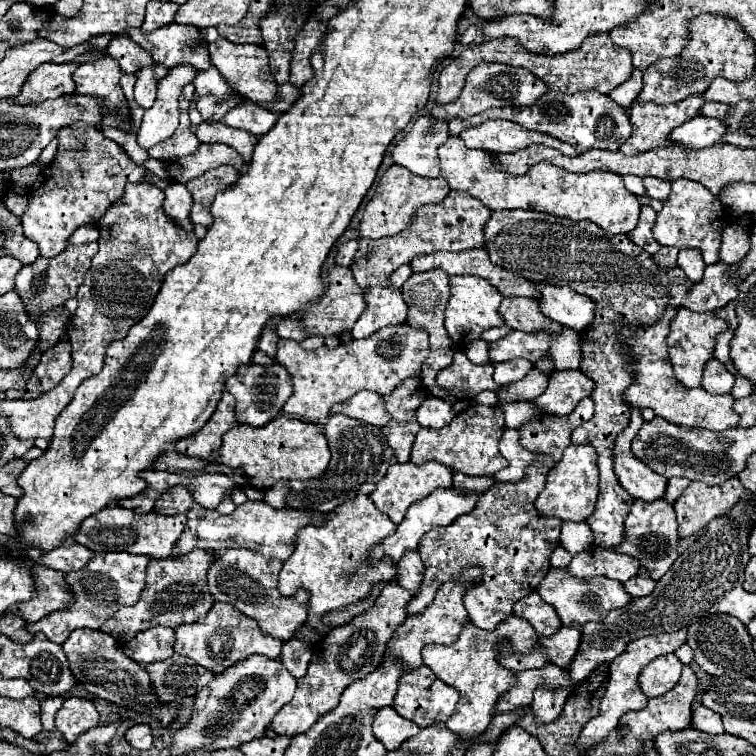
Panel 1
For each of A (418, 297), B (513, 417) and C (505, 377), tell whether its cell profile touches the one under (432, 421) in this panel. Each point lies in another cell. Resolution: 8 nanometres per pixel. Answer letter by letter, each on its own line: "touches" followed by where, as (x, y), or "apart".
A: touches (440, 397)
B: apart
C: apart

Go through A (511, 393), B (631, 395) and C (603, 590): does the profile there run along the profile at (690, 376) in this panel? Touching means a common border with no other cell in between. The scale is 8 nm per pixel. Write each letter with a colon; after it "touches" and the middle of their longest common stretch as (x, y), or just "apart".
A: apart
B: touches (670, 358)
C: apart

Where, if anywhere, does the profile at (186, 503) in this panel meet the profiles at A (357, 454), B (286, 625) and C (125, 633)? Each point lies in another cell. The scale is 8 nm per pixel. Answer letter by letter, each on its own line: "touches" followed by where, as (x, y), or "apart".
A: touches (304, 511)
B: touches (251, 550)
C: touches (190, 552)

